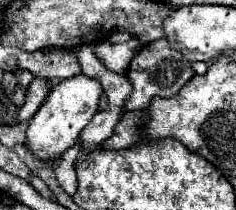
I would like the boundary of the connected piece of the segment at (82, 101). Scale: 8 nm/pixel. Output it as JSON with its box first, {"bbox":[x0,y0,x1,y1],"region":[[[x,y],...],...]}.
{"bbox":[27,75,101,161],"region":[[[77,75],[71,79],[61,81],[53,87],[45,103],[39,107],[39,111],[33,115],[27,127],[27,149],[41,161],[57,161],[75,141],[79,139],[81,129],[91,121],[91,117],[99,111],[97,103],[101,97],[101,85],[97,79],[89,79],[85,75]]]}

